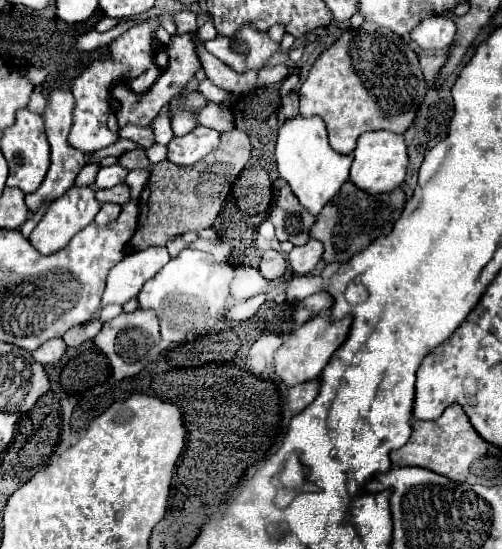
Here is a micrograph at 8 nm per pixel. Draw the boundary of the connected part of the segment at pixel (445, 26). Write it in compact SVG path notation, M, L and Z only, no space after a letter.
M430 16L410 32L410 38L422 50L448 48L454 36L456 36L456 24L444 16Z

